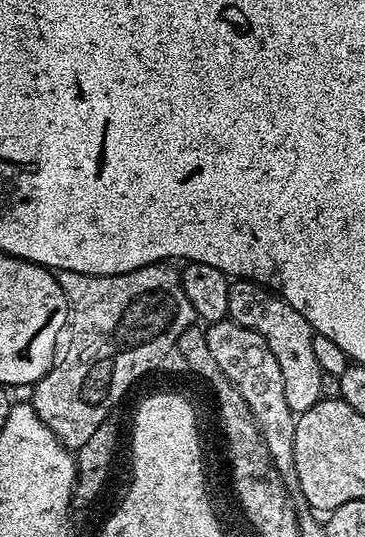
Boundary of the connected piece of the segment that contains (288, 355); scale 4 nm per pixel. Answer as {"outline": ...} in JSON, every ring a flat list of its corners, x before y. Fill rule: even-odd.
{"outline":[[240,278,234,279,230,283,227,306,229,307,228,319,234,320,239,326,247,326,247,330,255,330,255,334,259,334,267,342,267,346,271,346,271,354,275,354,276,360,279,361,279,371,283,374,287,406,291,406,294,414,311,410,311,406,315,406,322,400,320,388,322,371,319,362,315,358,315,350,311,350,311,342,315,333,307,322,307,318,303,318,303,314,299,314,299,310,295,310,295,306,291,306,287,301,281,299,280,295,274,294,268,287,252,280,242,280]]}

